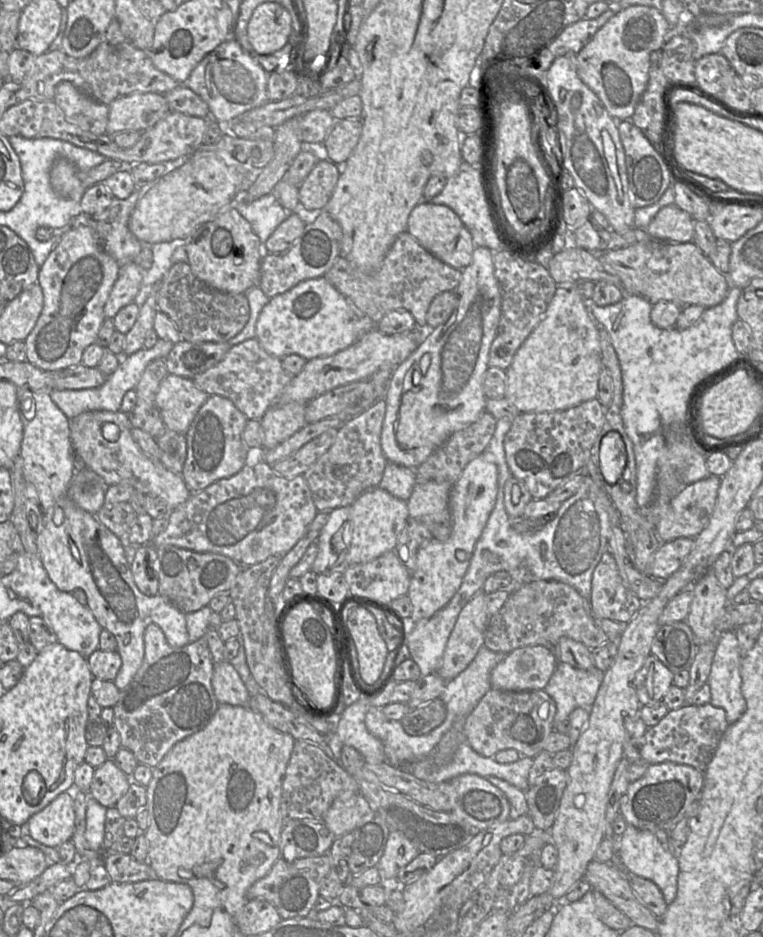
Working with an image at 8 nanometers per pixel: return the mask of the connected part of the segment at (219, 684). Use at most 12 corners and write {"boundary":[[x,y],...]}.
{"boundary":[[230,662],[214,664],[219,704],[250,706],[251,695]]}

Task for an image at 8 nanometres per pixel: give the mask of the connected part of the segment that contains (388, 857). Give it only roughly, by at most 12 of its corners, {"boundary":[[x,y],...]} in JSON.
{"boundary":[[400,831],[389,833],[376,867],[381,886],[402,891],[401,869],[418,854]]}

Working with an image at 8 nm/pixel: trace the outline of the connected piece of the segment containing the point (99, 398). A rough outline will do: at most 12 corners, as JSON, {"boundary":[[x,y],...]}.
{"boundary":[[173,345],[123,356],[101,386],[52,390],[69,419],[87,411],[118,412],[147,365],[165,359]]}

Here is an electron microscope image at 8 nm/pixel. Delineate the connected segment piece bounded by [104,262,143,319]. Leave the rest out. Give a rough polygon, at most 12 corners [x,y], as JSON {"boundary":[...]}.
{"boundary":[[121,266],[104,305],[105,318],[134,302],[142,274]]}

